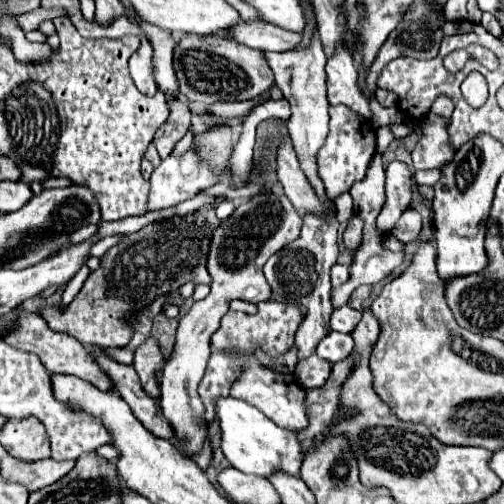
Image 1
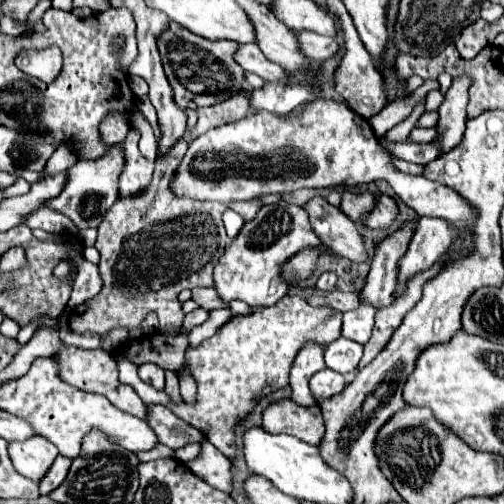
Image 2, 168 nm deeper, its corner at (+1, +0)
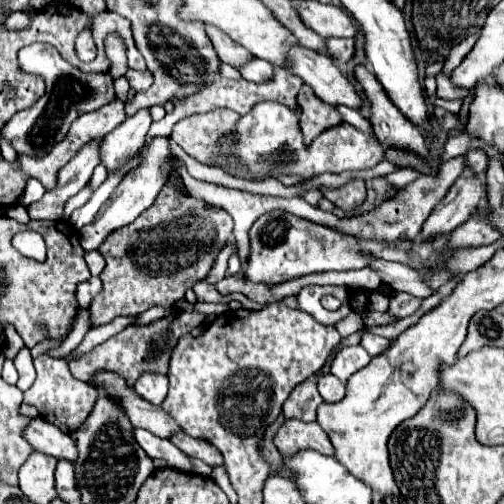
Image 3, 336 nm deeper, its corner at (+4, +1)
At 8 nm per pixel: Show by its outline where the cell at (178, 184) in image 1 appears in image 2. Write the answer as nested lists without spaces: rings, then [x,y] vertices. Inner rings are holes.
[[[314,101],[294,117],[254,111],[240,121],[210,129],[194,139],[174,179],[174,193],[198,201],[248,201],[270,193],[290,193],[302,187],[358,185],[384,179],[396,195],[422,217],[440,217],[464,229],[476,221],[472,205],[442,183],[400,173],[380,147],[370,123],[338,101]]]

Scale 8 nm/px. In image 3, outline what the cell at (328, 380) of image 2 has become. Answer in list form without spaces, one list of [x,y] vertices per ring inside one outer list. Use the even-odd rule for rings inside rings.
[[[315,374],[317,388],[325,402],[339,402],[345,396],[345,384],[331,374]]]

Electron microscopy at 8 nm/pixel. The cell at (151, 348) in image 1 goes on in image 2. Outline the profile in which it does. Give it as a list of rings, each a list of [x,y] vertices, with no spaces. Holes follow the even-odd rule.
[[[142,365],[138,369],[138,377],[144,381],[144,383],[150,383],[154,385],[156,389],[164,389],[164,371],[158,369],[156,365]]]

